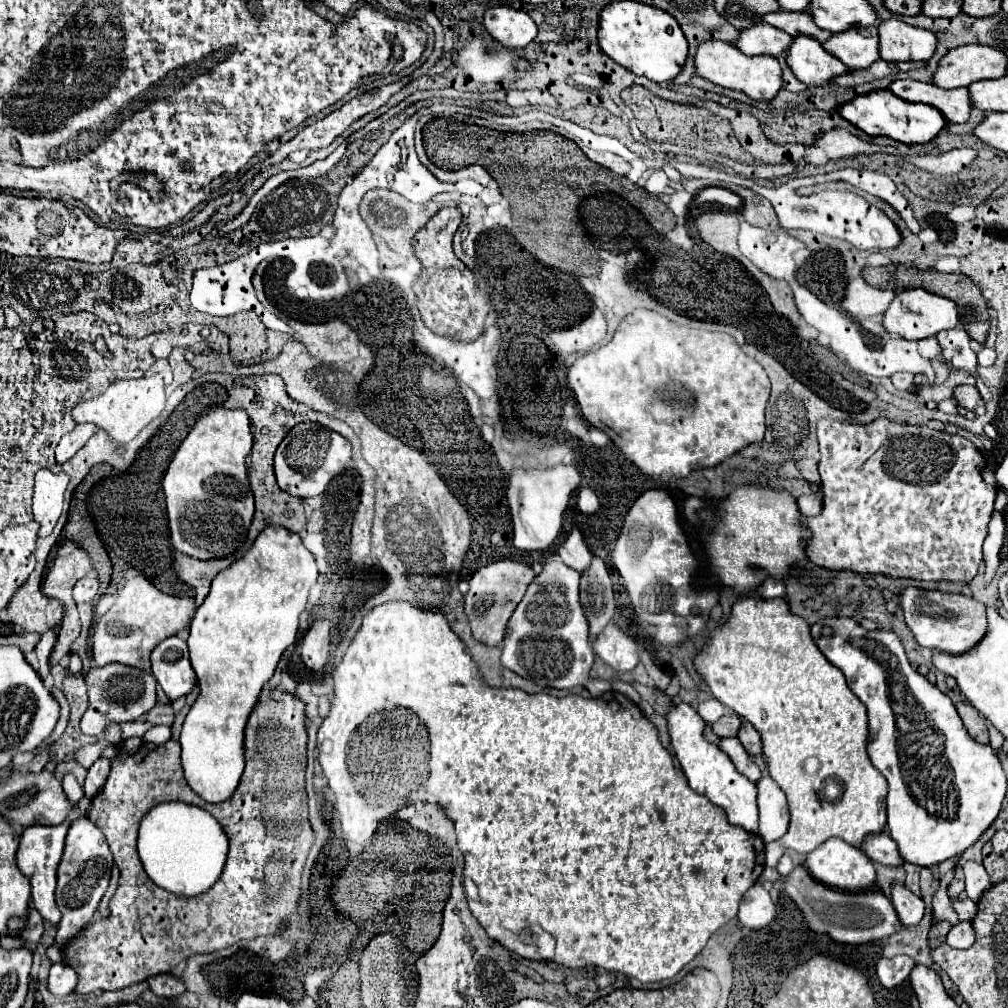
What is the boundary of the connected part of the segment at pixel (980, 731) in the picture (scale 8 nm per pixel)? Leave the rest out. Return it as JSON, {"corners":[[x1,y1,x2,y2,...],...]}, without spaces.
{"corners":[[959,702,957,712,959,712,969,736,973,740,977,740,979,744,989,744,989,732,985,726,985,718,979,716,979,712,975,712,967,702]]}

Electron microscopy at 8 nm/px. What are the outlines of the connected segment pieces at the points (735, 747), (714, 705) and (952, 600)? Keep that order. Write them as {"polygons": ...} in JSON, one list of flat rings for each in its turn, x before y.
{"polygons":[[[727,738,727,740,721,740,719,746,729,754,731,762,735,764,735,768,737,768,743,776,747,776,751,782,759,782,759,780,761,780,761,776,763,776,761,770,759,770,757,764,749,758,749,754,745,752,745,748,739,744,739,740]],[[711,698,711,700,699,702,699,706,697,706,697,712,701,714,701,718,703,718,705,722,713,724,715,720,719,720,719,718,725,714,725,708,723,708,723,704,721,704,719,700]],[[903,588,901,608,905,612,905,622,915,634,915,640,931,650,941,650,947,654,967,654,973,650,987,634,985,604,963,594,947,594,937,590]]]}

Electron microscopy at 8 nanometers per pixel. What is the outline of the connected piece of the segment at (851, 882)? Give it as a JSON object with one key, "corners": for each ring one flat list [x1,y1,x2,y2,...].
{"corners":[[827,840,827,844,821,844,819,848,815,848,815,852,807,854,805,866,817,882,851,894,865,892,877,880,873,862,859,848,851,848,847,842,841,842,841,840]]}

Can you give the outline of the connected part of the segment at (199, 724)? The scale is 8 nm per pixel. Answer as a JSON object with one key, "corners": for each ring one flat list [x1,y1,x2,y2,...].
{"corners":[[271,526,257,536,255,544,245,552,243,558,239,558,215,576,205,602,197,608,197,614,191,622,191,634,187,644,191,652,193,670,197,672,199,696,183,722,179,742,185,780,191,786,191,790,197,792,205,802,219,804,227,800,241,780,245,768,243,728,247,724,249,714,255,708,261,688,271,680,281,654,289,644,295,642,299,616,307,606,309,590,315,586,317,576,319,572,315,558,303,546,299,534,283,526]]}

